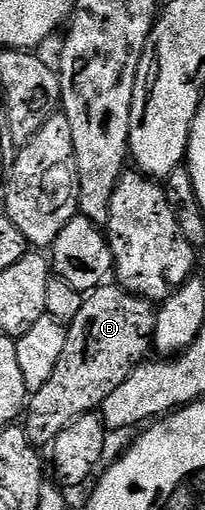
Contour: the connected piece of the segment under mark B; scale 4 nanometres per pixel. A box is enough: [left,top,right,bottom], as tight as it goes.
[23,282,157,450]

